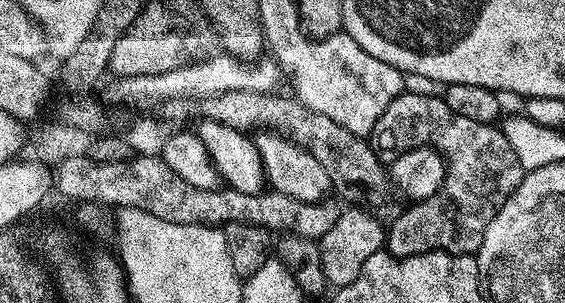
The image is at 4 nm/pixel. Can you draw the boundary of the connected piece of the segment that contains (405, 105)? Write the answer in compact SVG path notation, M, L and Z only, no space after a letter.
M405 90L389 106L373 126L369 143L377 152L379 149L392 152L395 148L404 148L406 152L413 148L433 148L445 161L443 182L432 196L412 203L385 232L386 249L393 256L412 256L418 252L452 252L454 256L469 256L478 253L485 230L489 226L499 208L507 201L513 189L523 181L525 169L513 154L513 146L509 146L509 138L505 138L502 127L485 122L473 122L473 118L465 118L453 111L438 95L422 96L419 92Z

